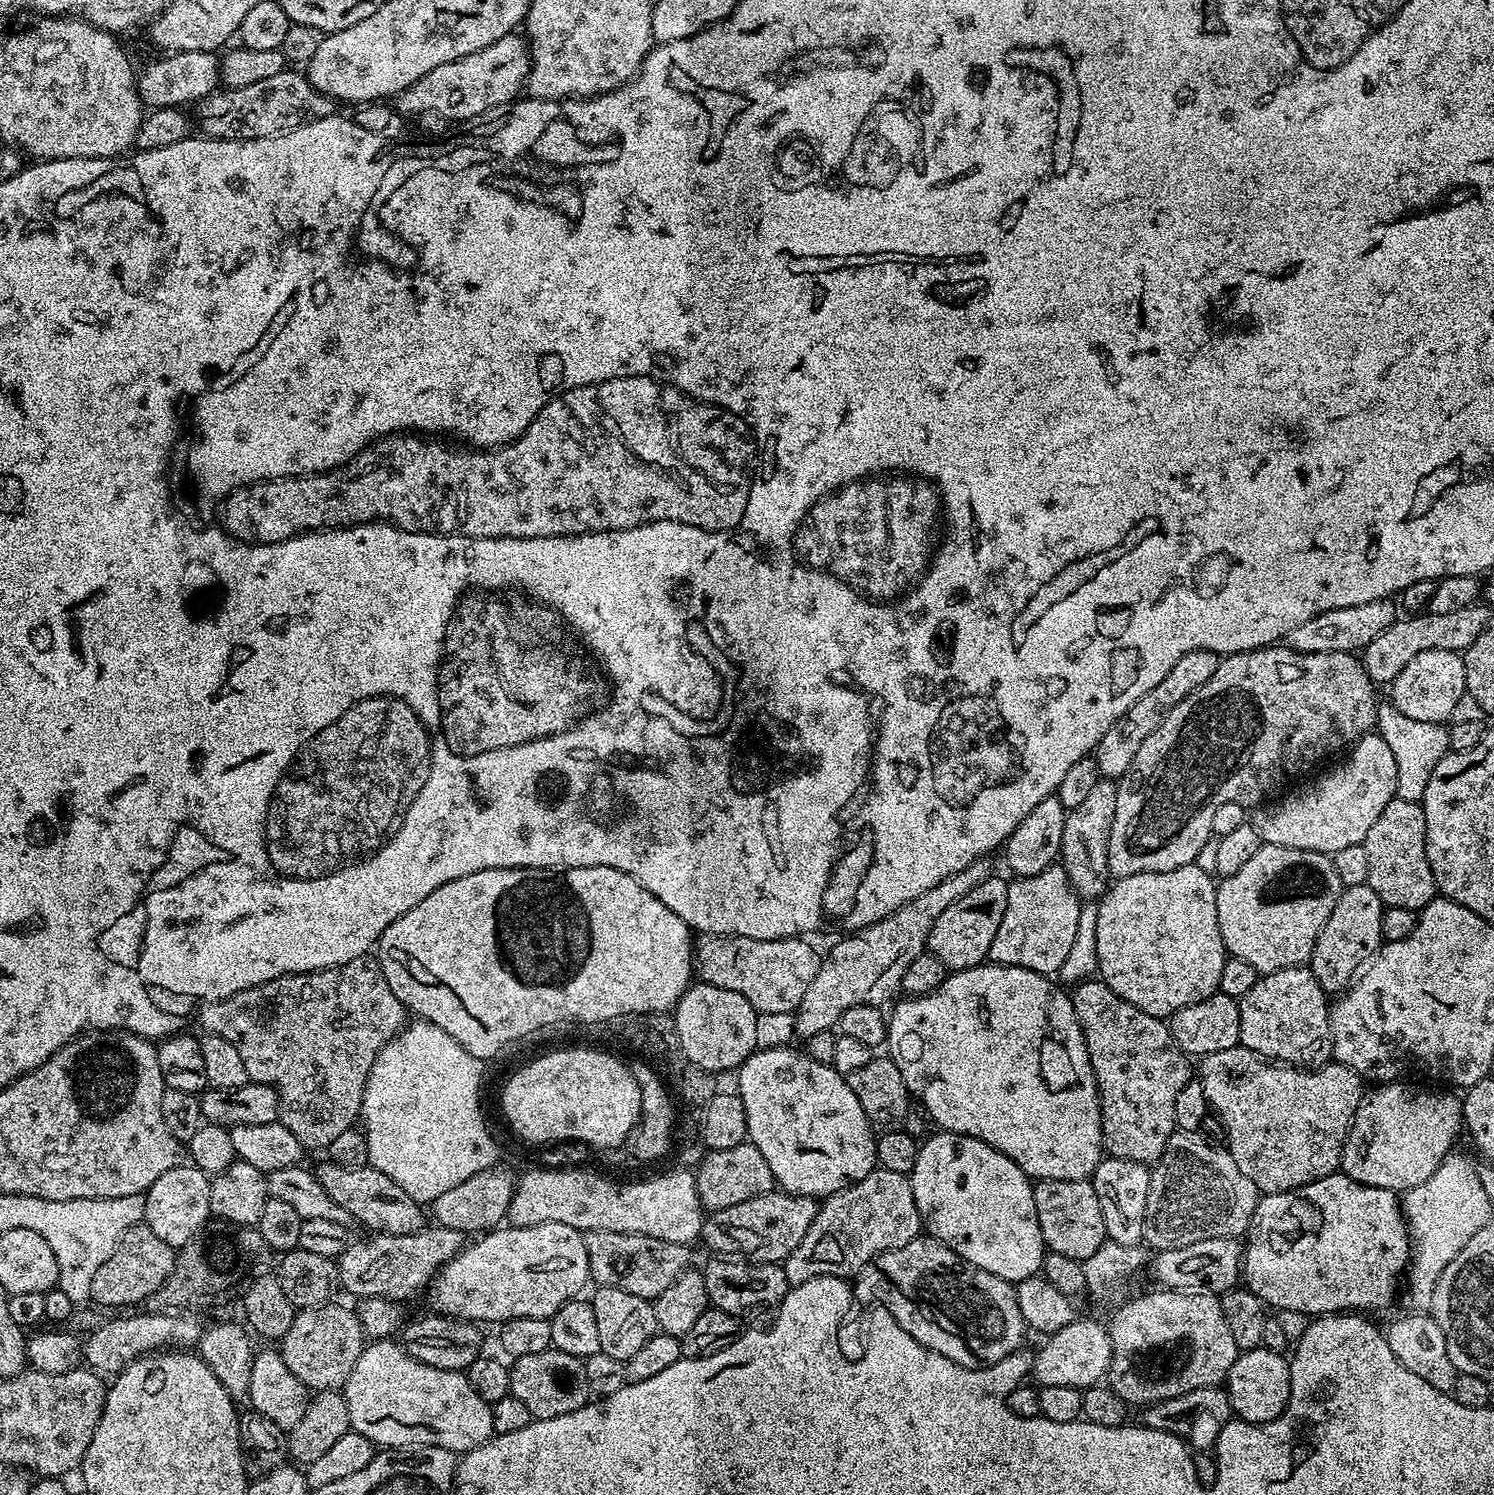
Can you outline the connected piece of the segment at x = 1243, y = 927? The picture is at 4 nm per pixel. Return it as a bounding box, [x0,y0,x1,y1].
[1216,843,1342,974]

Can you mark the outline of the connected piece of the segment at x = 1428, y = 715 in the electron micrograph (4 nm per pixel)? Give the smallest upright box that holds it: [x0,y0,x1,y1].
[1390,650,1466,724]

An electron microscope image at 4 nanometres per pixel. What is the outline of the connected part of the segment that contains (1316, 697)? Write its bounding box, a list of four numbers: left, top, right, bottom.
[1108,646,1377,878]

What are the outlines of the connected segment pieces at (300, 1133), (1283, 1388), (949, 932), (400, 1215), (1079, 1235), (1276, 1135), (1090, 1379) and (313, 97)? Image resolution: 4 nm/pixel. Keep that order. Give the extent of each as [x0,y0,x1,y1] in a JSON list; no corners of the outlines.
[[199,954,406,1149],[1226,1347,1292,1426],[927,874,1009,970],[315,1163,426,1236],[1032,1179,1108,1261],[1198,1046,1362,1194],[1030,1318,1112,1390],[195,70,337,140]]

